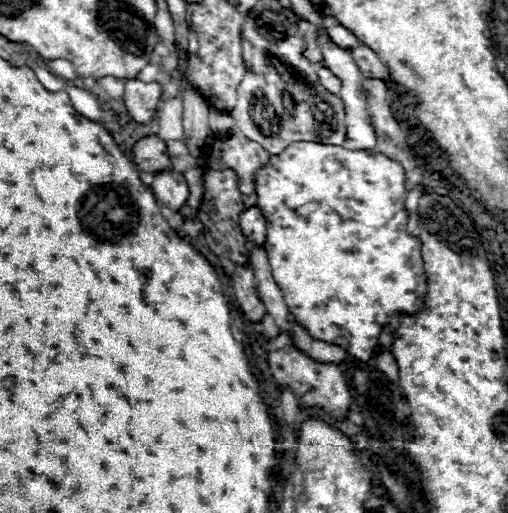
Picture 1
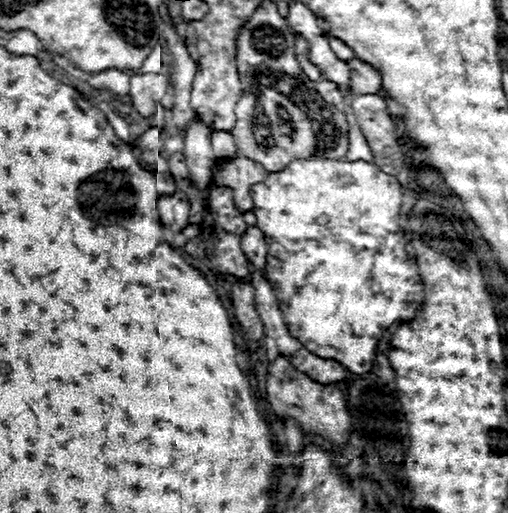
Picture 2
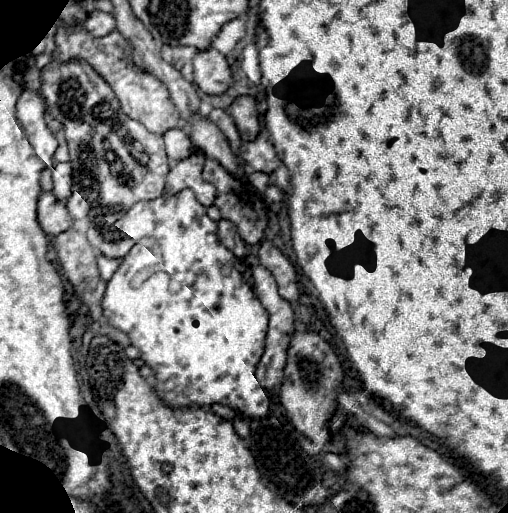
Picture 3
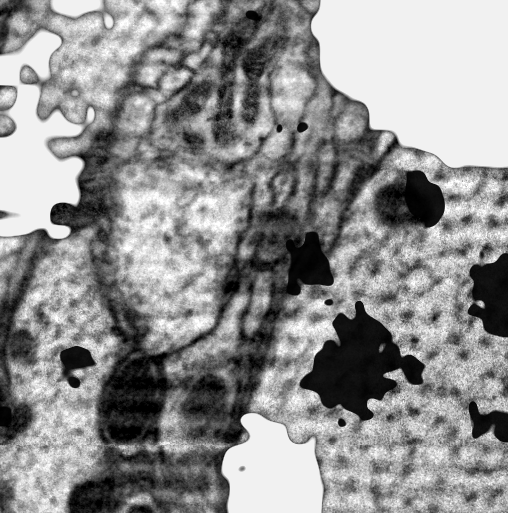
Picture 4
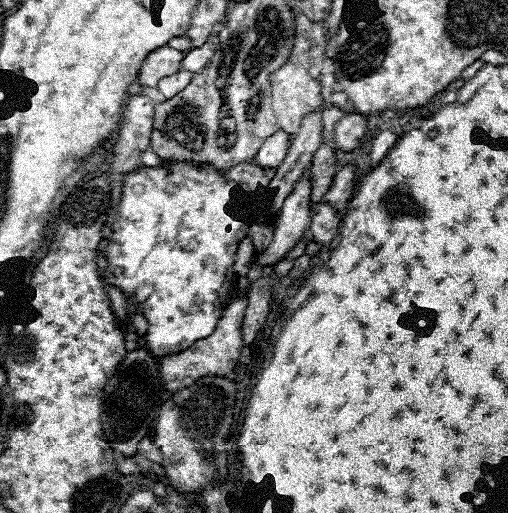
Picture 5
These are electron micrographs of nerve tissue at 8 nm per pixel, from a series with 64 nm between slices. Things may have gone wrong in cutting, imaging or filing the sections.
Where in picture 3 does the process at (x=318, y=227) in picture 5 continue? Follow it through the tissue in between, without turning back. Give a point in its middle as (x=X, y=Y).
(x=261, y=155)

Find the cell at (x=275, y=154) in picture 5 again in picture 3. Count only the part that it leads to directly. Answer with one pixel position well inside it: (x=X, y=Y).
(x=180, y=145)

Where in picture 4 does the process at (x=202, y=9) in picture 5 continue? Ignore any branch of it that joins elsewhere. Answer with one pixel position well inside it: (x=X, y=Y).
(x=205, y=12)

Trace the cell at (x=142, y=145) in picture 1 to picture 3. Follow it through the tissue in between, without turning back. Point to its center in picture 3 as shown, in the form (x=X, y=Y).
(x=245, y=111)

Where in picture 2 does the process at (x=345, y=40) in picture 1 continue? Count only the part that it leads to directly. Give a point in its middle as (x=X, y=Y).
(x=340, y=51)

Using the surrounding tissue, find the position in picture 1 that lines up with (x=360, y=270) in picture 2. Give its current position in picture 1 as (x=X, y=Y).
(x=360, y=256)

